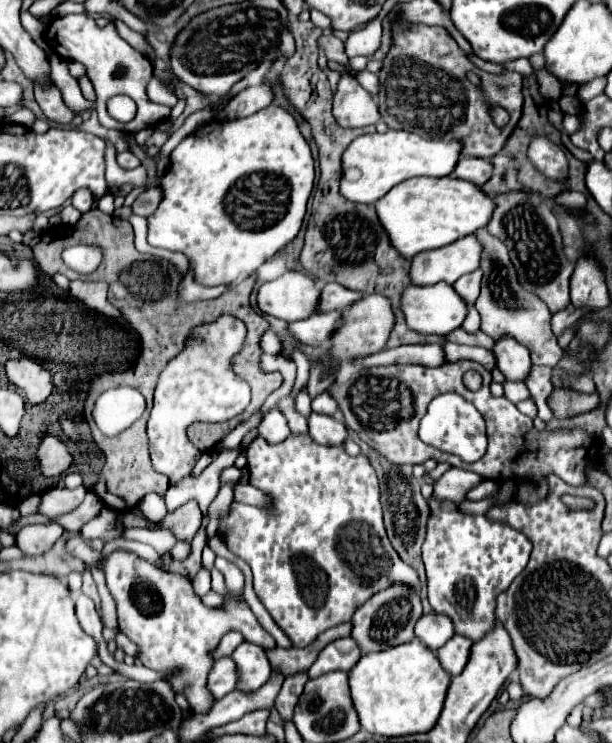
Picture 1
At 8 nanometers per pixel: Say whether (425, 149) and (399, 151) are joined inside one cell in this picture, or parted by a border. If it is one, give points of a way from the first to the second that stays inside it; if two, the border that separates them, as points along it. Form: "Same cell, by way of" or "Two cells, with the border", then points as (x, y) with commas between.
Same cell, by way of (412, 149)

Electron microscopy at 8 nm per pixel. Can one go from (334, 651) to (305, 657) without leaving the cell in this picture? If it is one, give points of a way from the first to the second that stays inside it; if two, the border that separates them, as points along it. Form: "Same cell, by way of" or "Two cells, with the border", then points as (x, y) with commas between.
Two cells, with the border (308, 671), (315, 663), (321, 650), (329, 642), (350, 636)

